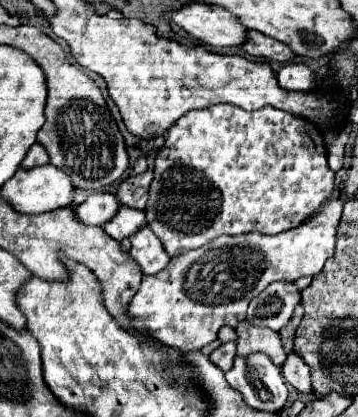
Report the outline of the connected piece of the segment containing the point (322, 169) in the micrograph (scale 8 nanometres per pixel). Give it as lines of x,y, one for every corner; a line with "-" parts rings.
216,104
216,106
210,106
210,108
186,112
166,132
166,142
154,158
154,180
152,180
150,190
148,190
146,218
148,218
148,226
152,228
152,232
162,240
166,252
170,256
178,256
178,254
190,252
194,248
200,248
200,246
212,242
214,238
218,238
222,234
228,234
228,236
240,236
240,234
248,234
248,232
278,234
278,232
296,228
304,220
308,220
314,212
318,212
320,206
324,206
328,202
328,198
332,196
332,190
334,190
334,178
336,178
336,174
328,168
328,160
326,160
324,132
314,122
310,122
306,118
300,118
300,116
294,116
294,114
288,114
288,112
282,112
274,106
264,106
262,110
246,112
246,110
236,108
232,104

